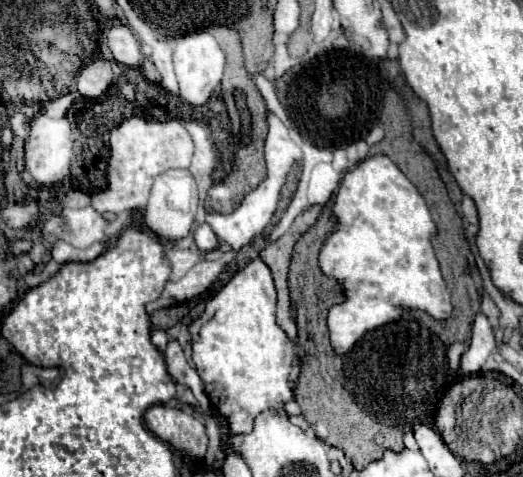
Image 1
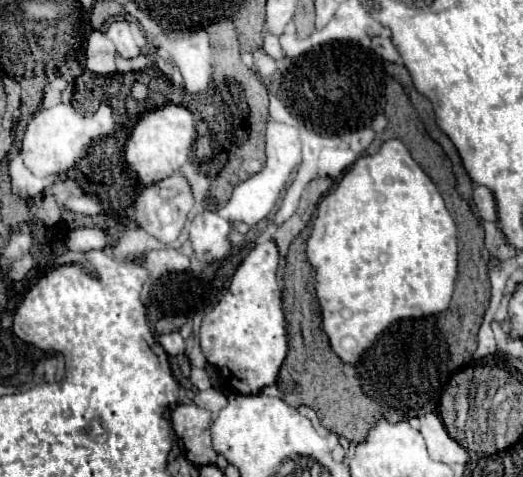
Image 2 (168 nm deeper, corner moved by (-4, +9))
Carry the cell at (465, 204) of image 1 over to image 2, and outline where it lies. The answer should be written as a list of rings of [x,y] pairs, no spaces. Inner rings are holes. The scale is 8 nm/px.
[[[479,185],[475,187],[473,201],[477,205],[477,211],[483,221],[497,221],[497,205],[495,205],[495,195],[491,189]]]

